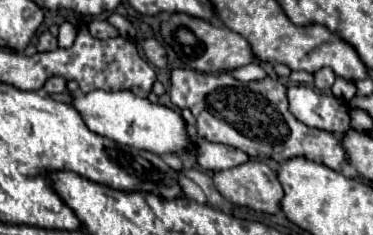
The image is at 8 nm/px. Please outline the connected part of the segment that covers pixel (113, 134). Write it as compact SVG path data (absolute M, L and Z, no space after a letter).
M90 91L86 95L78 93L74 95L72 105L82 115L90 131L104 135L116 143L122 143L134 149L152 151L156 155L182 153L194 147L186 129L186 121L176 109L150 103L148 99L142 99L134 95L132 91Z

